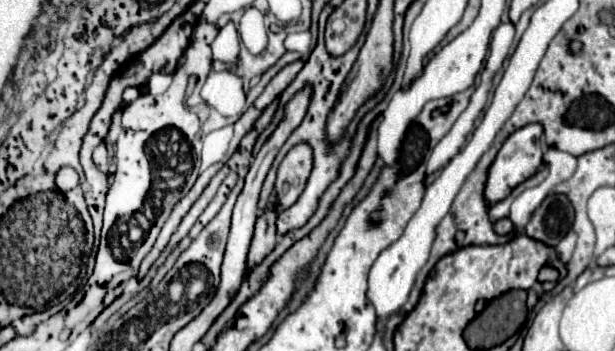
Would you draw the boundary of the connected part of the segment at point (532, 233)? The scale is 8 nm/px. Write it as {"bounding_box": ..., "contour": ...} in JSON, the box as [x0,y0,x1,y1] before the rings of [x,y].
{"bounding_box":[525,194,573,246],"contour":[[[549,194],[543,204],[531,216],[525,232],[529,238],[535,238],[547,246],[557,246],[559,240],[571,230],[573,208],[567,196]]]}

